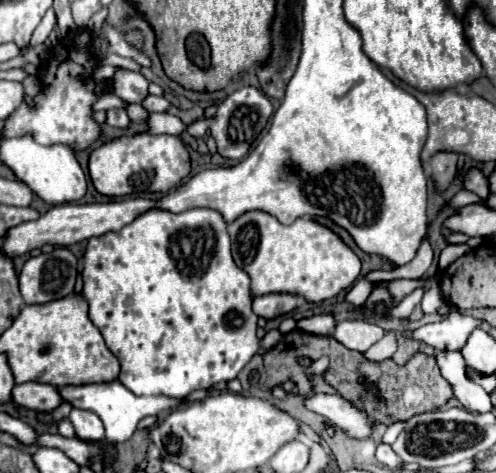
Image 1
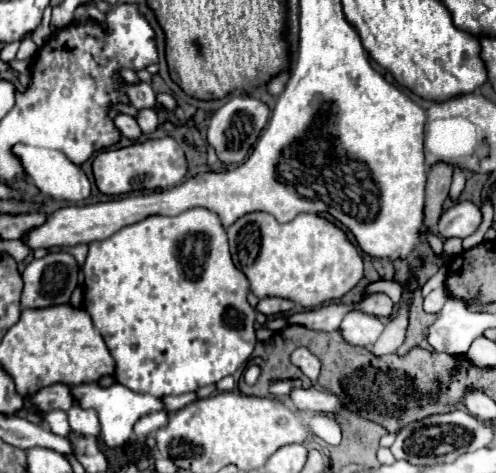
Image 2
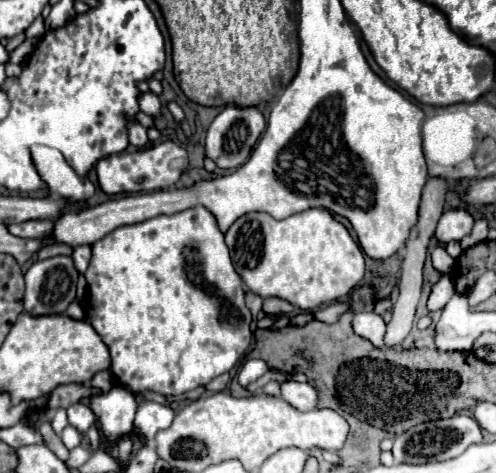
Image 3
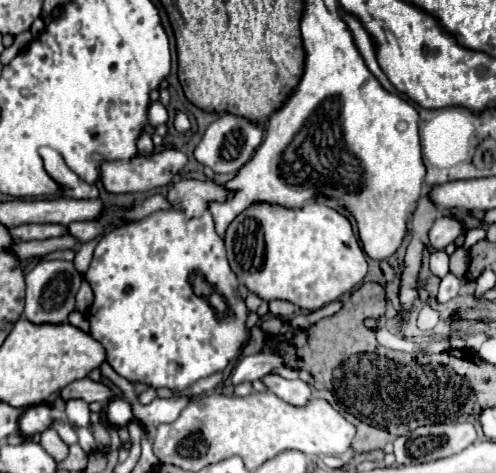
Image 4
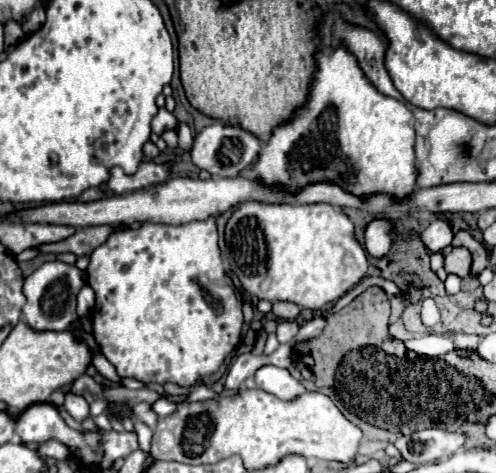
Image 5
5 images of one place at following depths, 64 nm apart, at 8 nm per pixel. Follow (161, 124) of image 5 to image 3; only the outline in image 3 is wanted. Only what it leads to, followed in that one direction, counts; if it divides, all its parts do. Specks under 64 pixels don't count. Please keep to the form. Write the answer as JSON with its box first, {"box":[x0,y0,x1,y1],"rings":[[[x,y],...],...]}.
{"box":[140,92,162,120],"rings":[[[146,92],[140,96],[140,108],[144,114],[148,114],[150,118],[158,120],[162,116],[162,104],[160,104],[160,98],[152,92]]]}

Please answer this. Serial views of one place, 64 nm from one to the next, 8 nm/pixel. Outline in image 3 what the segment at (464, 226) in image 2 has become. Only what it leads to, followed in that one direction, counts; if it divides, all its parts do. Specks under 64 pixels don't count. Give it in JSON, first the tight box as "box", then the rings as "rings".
{"box":[434,210,474,244],"rings":[[[448,210],[442,214],[434,238],[438,244],[448,244],[452,240],[462,240],[474,226],[474,218],[466,210]]]}

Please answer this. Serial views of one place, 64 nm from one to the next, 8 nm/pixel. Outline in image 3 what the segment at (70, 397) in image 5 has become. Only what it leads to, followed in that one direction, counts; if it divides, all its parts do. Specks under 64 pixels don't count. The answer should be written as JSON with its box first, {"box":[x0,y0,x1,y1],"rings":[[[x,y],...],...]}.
{"box":[68,402,96,434],"rings":[[[84,402],[72,404],[68,406],[68,424],[74,426],[80,434],[84,434],[96,424],[96,416]]]}

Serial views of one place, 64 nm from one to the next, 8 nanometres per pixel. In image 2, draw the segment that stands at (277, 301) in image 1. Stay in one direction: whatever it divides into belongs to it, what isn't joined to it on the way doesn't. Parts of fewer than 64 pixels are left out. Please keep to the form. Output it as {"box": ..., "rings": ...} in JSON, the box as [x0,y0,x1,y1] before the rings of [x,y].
{"box":[256,298,294,316],"rings":[[[264,298],[260,300],[260,304],[256,306],[258,312],[272,316],[272,314],[280,314],[280,312],[288,312],[290,308],[294,308],[294,302],[290,300],[282,300],[282,298]]]}

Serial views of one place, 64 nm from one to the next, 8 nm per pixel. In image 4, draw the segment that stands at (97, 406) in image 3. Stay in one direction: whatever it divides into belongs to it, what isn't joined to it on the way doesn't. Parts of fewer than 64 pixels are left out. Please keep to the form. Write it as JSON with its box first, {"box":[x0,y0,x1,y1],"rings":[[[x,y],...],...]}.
{"box":[104,398,134,426],"rings":[[[114,398],[110,404],[104,408],[106,420],[114,422],[116,426],[126,426],[134,416],[132,416],[132,406],[124,398]]]}

